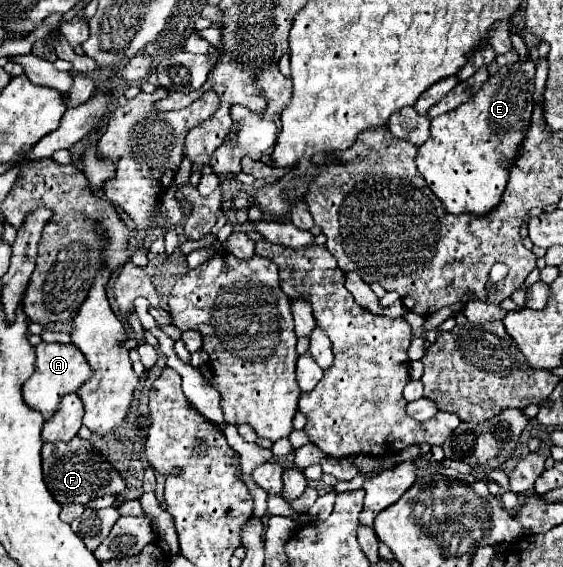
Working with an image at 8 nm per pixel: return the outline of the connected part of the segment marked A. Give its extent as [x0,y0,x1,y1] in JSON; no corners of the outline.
[23,342,91,420]

